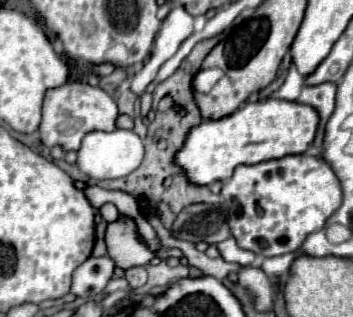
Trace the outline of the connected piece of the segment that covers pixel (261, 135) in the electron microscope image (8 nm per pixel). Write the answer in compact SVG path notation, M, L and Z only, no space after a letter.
M258 100L246 102L230 116L218 120L204 120L194 126L182 148L174 154L174 162L184 170L194 186L210 186L212 182L228 180L236 166L258 164L266 160L284 158L288 154L302 154L314 140L318 128L318 114L298 102L286 100Z

